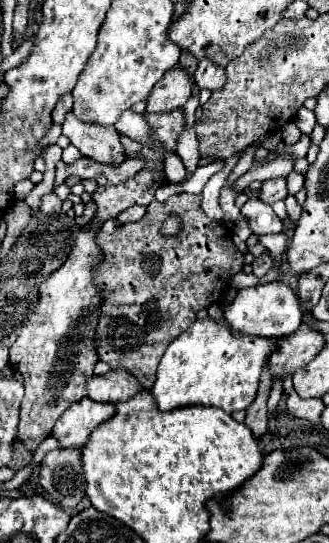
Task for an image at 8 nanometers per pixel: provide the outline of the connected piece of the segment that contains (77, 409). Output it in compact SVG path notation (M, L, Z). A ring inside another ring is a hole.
M83 398L69 406L65 414L55 422L51 438L59 442L61 448L79 448L87 442L91 430L109 420L115 414L115 404L93 402L91 398Z

